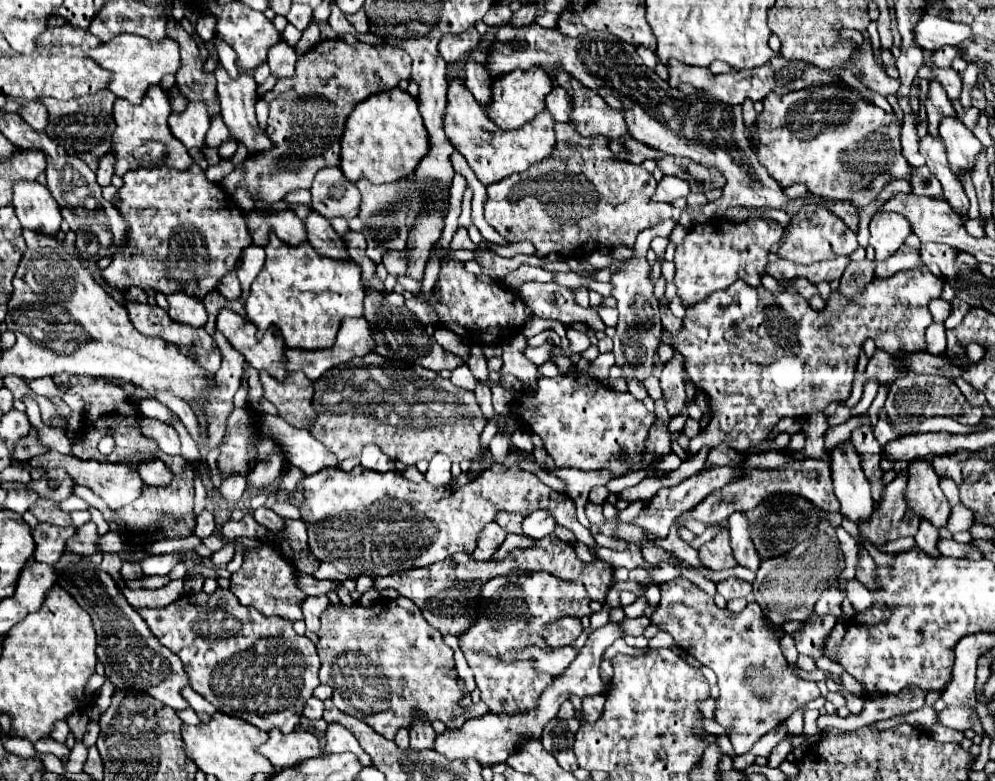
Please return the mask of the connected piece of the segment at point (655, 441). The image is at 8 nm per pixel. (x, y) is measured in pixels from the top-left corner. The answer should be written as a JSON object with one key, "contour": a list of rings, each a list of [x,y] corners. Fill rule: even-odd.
{"contour":[[[664,399],[656,401],[656,423],[650,427],[648,433],[648,441],[646,441],[646,461],[650,461],[650,457],[654,457],[654,453],[668,455],[670,453],[670,433],[666,429],[666,425],[670,423],[670,415],[666,411]]]}

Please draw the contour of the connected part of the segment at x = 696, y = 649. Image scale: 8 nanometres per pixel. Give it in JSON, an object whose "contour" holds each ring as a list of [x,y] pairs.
{"contour":[[[678,577],[678,579],[674,579],[674,581],[670,581],[670,583],[664,583],[664,585],[660,585],[660,591],[662,591],[662,601],[660,601],[660,607],[654,611],[654,615],[652,615],[652,623],[654,625],[658,625],[660,629],[664,629],[664,631],[668,631],[674,639],[676,639],[676,645],[678,647],[682,647],[684,651],[688,651],[692,657],[696,657],[702,665],[706,665],[706,667],[710,667],[714,673],[716,673],[716,677],[718,677],[718,687],[720,687],[720,697],[716,699],[716,709],[714,709],[714,721],[718,721],[722,727],[724,727],[724,733],[728,735],[728,739],[730,739],[730,743],[732,743],[732,747],[734,747],[734,751],[736,751],[736,755],[744,755],[744,753],[748,753],[750,749],[752,749],[752,745],[764,735],[764,733],[768,733],[770,729],[774,729],[774,727],[778,727],[780,723],[784,723],[800,705],[804,705],[804,703],[808,703],[808,701],[814,701],[814,699],[818,699],[820,697],[820,689],[818,689],[818,685],[816,683],[812,683],[812,681],[802,681],[798,675],[794,675],[794,671],[792,671],[792,665],[786,661],[786,657],[782,655],[782,651],[780,651],[780,641],[778,641],[778,637],[764,625],[764,615],[762,615],[762,609],[760,609],[760,605],[758,603],[748,603],[746,605],[746,609],[744,611],[740,611],[740,613],[732,613],[732,611],[728,611],[728,609],[720,609],[720,607],[716,607],[716,603],[714,603],[714,599],[712,597],[708,597],[702,589],[698,589],[694,583],[690,583],[688,579],[684,579],[684,577]]]}

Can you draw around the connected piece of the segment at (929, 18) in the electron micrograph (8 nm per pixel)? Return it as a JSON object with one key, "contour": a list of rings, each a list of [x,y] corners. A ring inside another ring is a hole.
{"contour":[[[924,13],[914,27],[914,43],[920,49],[936,51],[944,45],[960,45],[970,37],[970,27],[948,21],[944,17]]]}

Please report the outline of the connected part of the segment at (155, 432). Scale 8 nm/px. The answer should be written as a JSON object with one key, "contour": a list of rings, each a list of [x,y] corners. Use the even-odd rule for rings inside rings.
{"contour":[[[140,417],[138,419],[138,427],[140,427],[140,433],[144,437],[156,441],[158,447],[164,453],[170,453],[170,455],[178,455],[180,453],[180,437],[174,431],[174,427],[170,427],[168,423],[158,421],[158,419],[150,419],[150,417]]]}

